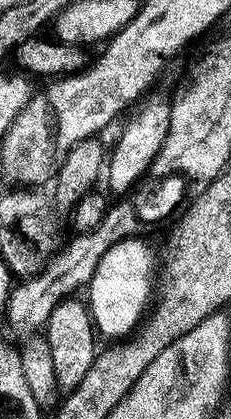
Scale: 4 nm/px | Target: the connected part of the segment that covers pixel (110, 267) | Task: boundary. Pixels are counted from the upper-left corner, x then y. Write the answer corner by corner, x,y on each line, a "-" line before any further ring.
140,238
130,239
130,240
124,240
120,244
114,246
112,250
104,258
101,260
101,264
97,268
97,273
94,274
93,282
90,287
90,295
92,294
92,300
90,299
90,311
92,313
93,321
96,325
96,331
99,333
101,337
109,336
110,339
112,339
112,342
119,341
121,338
119,336
124,336
127,334
127,332
130,332
129,334
135,333
137,329
141,327
145,323
146,317
149,315
150,312
150,306
148,308
148,303
153,303
154,300
154,288
152,292
152,279
157,279
158,276
158,266
156,270
156,256
154,253
152,253
152,248
148,244
143,244

